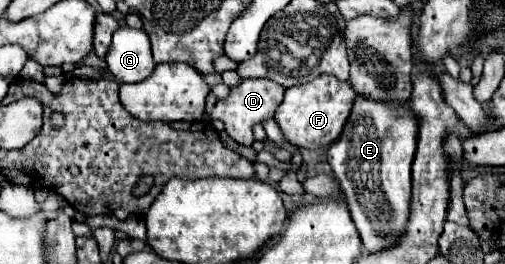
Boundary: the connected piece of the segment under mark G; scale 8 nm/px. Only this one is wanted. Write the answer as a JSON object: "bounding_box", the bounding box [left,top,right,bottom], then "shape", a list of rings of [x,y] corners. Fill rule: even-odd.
{"bounding_box":[105,26,155,84],"shape":[[[129,26],[119,28],[113,34],[113,42],[105,56],[105,62],[107,70],[119,84],[143,82],[155,68],[149,36],[143,30],[135,30]]]}

